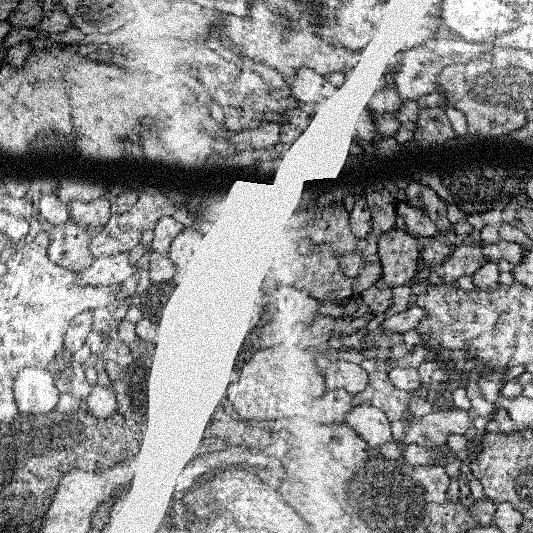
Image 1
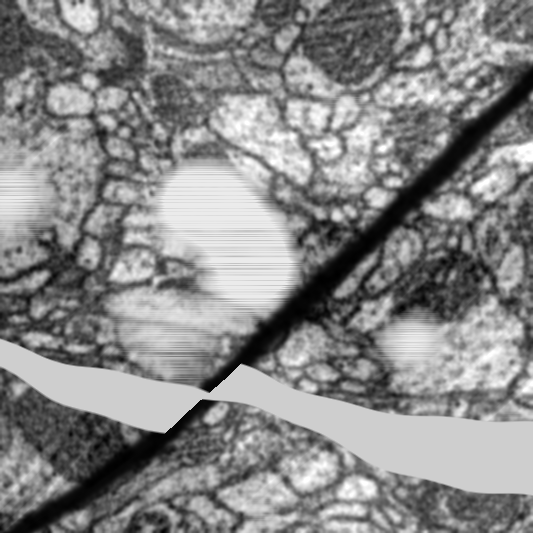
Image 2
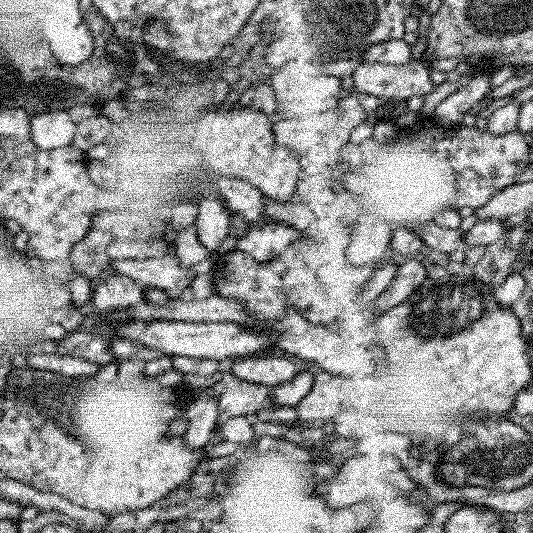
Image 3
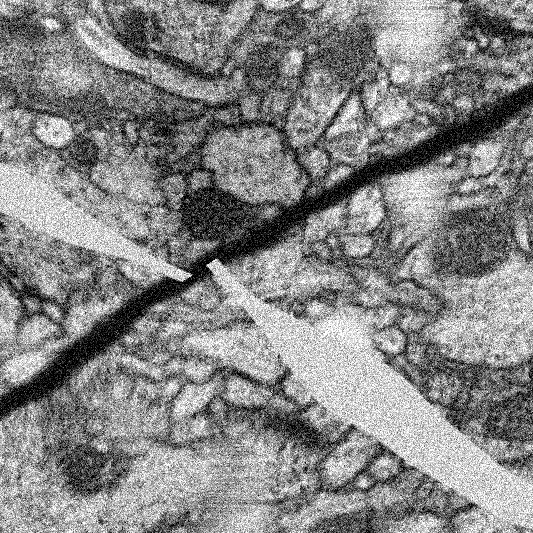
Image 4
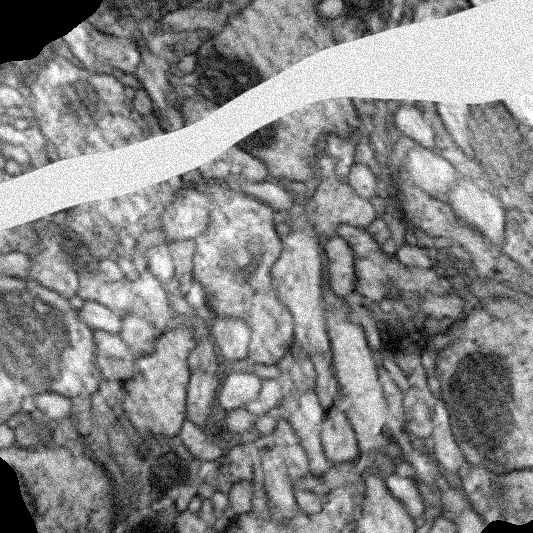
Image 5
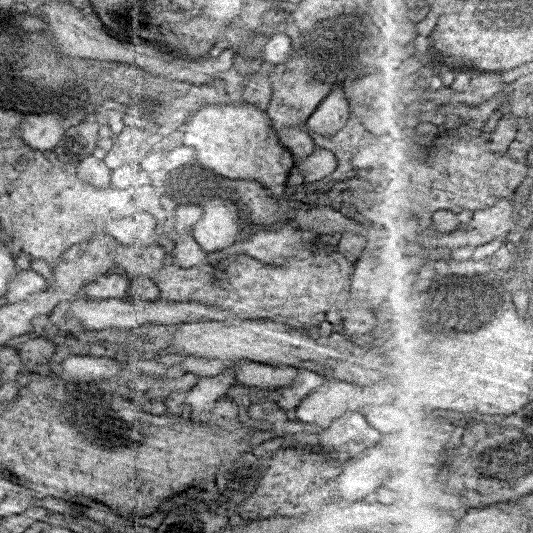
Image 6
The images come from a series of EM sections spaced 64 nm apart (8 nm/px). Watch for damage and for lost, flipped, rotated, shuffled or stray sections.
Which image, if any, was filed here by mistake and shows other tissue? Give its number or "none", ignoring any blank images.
none

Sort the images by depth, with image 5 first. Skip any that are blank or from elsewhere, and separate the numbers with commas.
5, 2, 3, 1, 6, 4

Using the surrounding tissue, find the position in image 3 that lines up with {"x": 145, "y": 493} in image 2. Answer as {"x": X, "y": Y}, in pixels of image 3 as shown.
{"x": 173, "y": 512}

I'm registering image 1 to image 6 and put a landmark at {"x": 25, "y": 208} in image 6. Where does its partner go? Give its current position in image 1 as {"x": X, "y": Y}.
{"x": 7, "y": 303}

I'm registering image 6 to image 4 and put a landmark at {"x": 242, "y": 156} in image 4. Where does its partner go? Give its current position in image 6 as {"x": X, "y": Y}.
{"x": 224, "y": 132}

